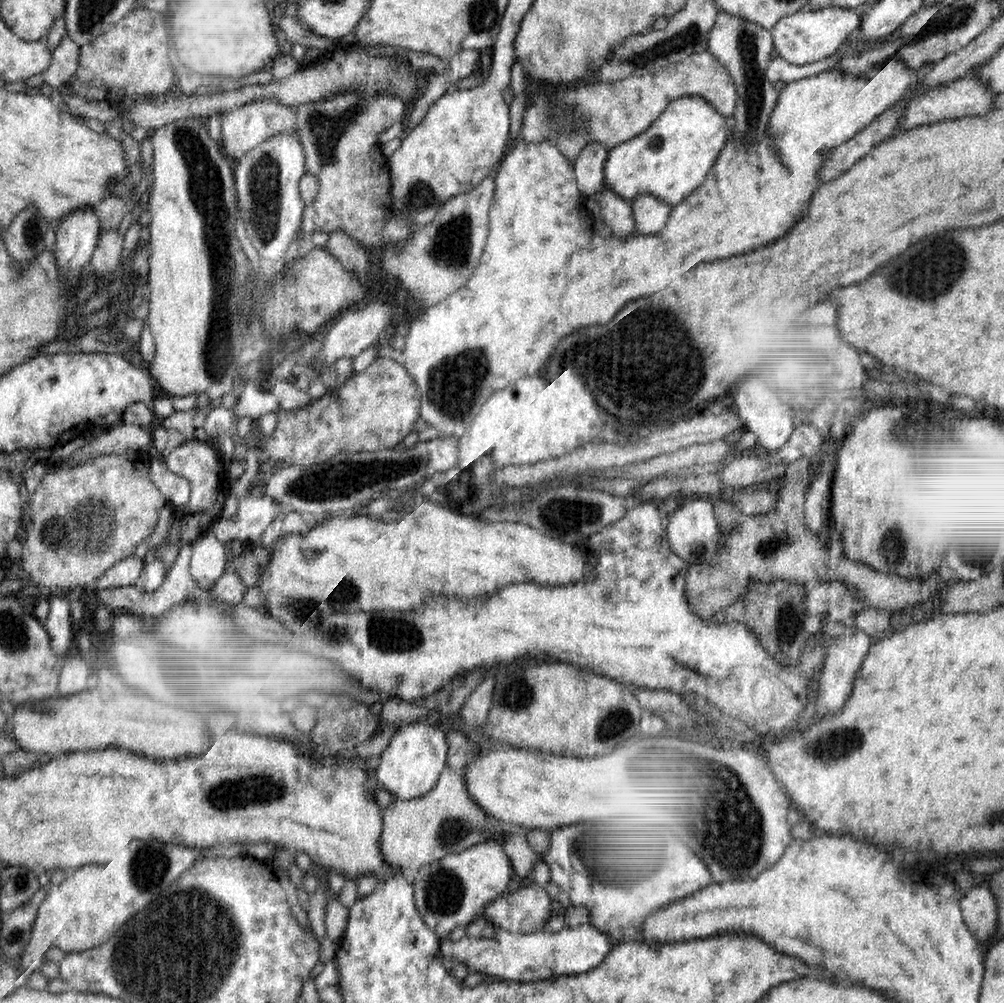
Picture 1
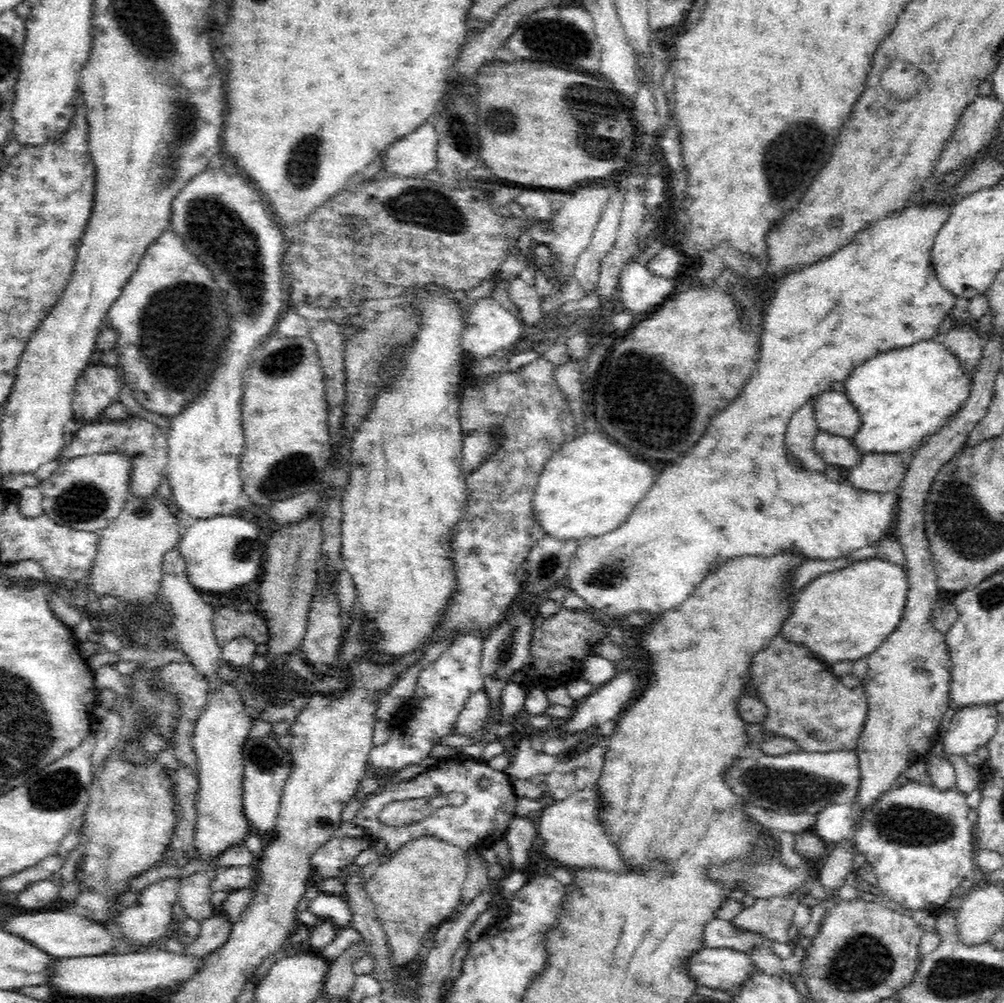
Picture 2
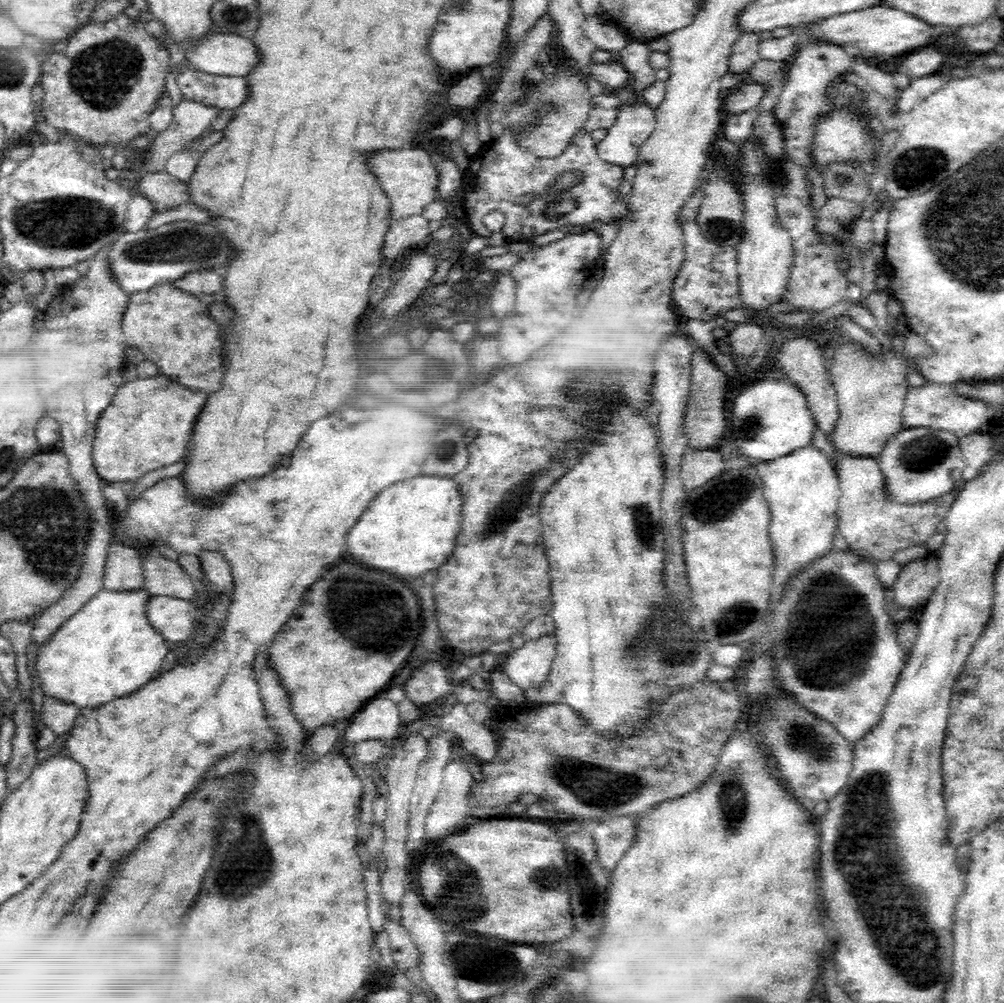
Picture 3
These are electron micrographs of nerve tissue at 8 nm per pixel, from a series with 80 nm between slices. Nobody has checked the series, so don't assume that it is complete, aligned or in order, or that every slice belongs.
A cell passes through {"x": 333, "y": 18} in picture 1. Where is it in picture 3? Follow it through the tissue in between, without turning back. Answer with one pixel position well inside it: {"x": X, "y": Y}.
{"x": 15, "y": 325}

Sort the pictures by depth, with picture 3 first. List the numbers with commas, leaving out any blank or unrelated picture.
3, 2, 1

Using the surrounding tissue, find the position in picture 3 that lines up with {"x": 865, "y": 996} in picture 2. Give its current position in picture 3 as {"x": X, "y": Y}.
{"x": 91, "y": 44}

